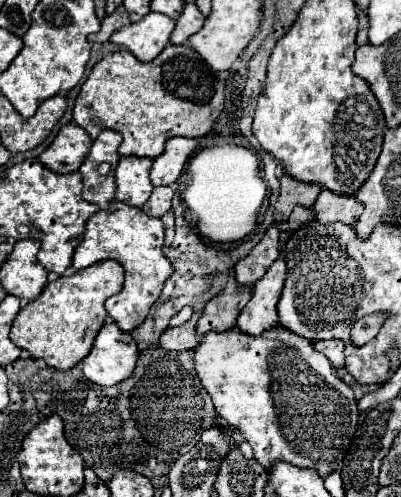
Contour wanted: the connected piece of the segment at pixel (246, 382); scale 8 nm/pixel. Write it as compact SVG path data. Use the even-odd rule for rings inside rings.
M274 325L262 335L248 335L240 329L210 331L194 349L196 373L214 401L218 415L228 427L238 429L254 449L254 459L270 469L274 461L288 461L296 467L312 467L322 477L342 465L342 457L350 447L354 429L358 425L358 407L352 389L340 381L328 357L314 349L306 337Z

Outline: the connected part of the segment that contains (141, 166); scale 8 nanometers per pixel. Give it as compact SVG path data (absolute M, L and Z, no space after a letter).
M120 157L120 163L116 167L116 199L132 205L142 207L146 199L150 197L154 185L150 183L148 171L150 171L152 159L148 157Z

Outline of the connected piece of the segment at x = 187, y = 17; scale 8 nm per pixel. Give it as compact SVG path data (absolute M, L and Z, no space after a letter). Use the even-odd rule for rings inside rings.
M186 3L180 17L176 19L176 27L170 35L170 43L176 43L176 45L182 45L186 43L186 39L196 33L204 23L204 15L198 11L198 7L194 3Z

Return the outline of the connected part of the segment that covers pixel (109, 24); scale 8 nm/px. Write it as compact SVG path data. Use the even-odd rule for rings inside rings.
M120 5L114 13L110 13L110 15L106 15L104 19L102 19L102 29L98 31L98 33L92 33L90 37L88 37L88 41L96 41L96 43L104 43L104 41L108 41L110 39L110 35L116 31L116 29L120 29L120 27L124 27L124 25L130 25L130 17L128 17L128 13L126 13L126 9Z

